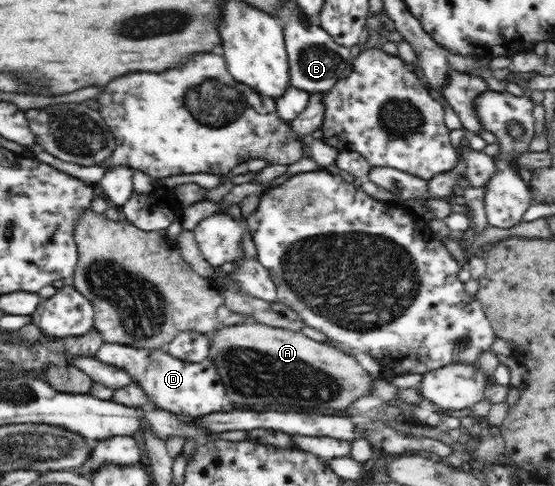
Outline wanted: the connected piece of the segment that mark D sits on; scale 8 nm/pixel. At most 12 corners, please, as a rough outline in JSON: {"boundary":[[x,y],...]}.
{"boundary":[[105,342],[96,358],[125,370],[151,407],[191,418],[222,412],[210,357]]}

